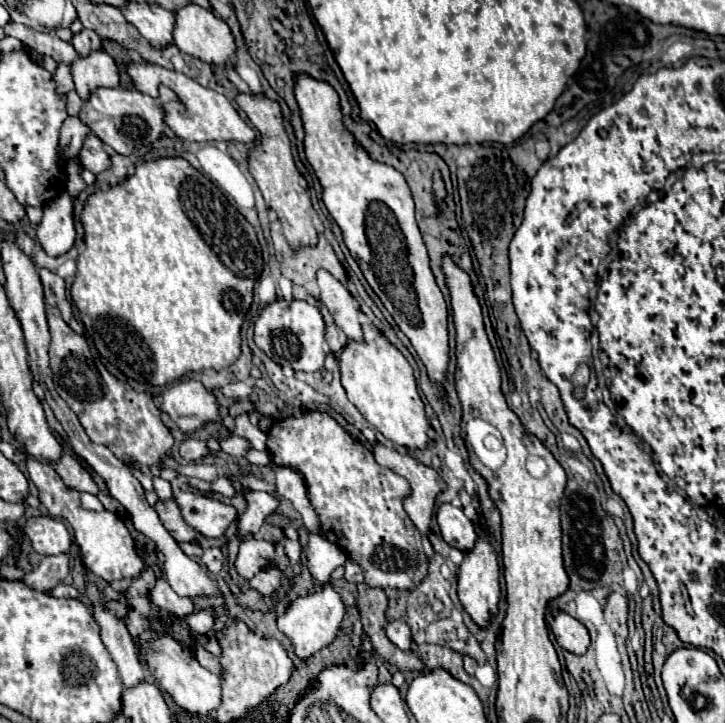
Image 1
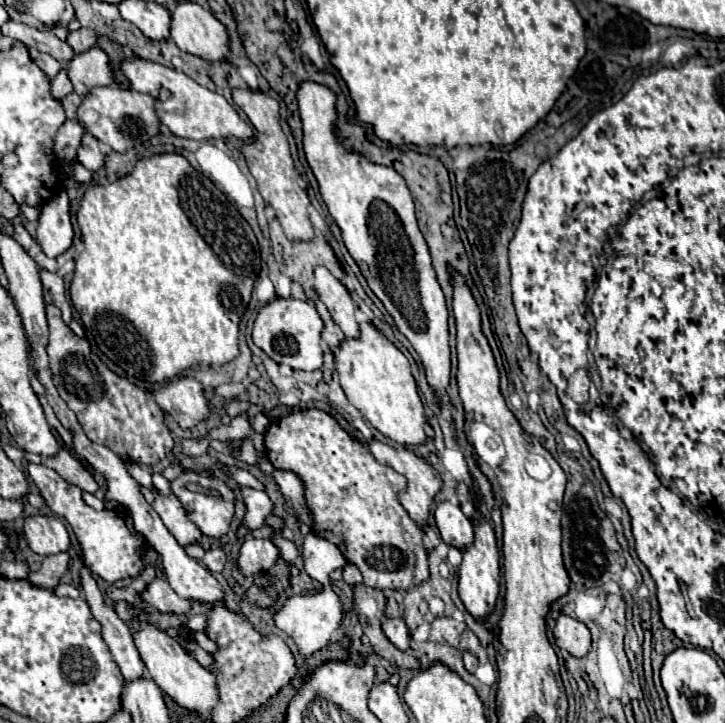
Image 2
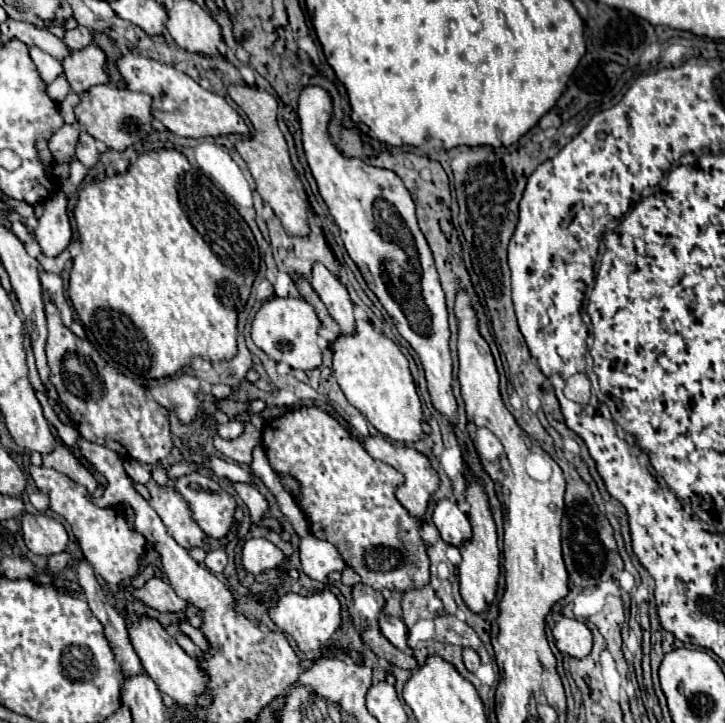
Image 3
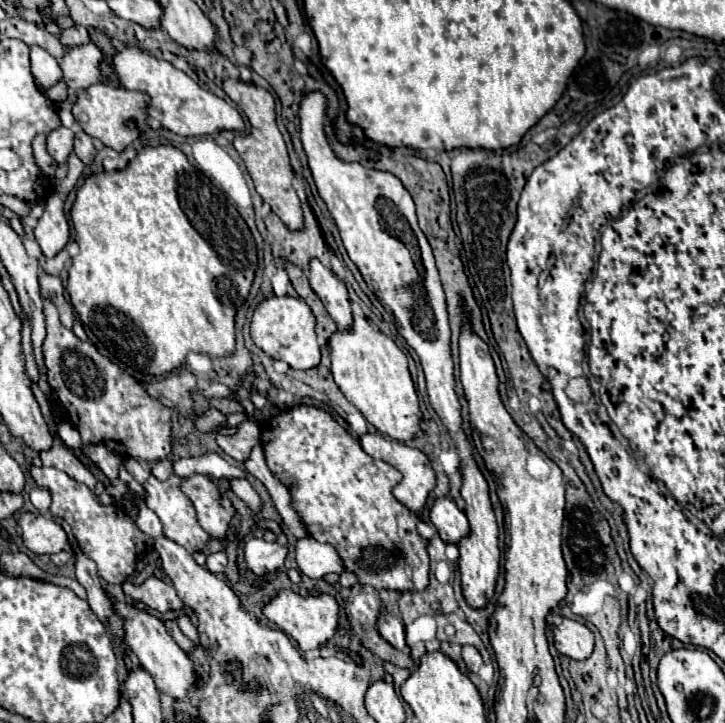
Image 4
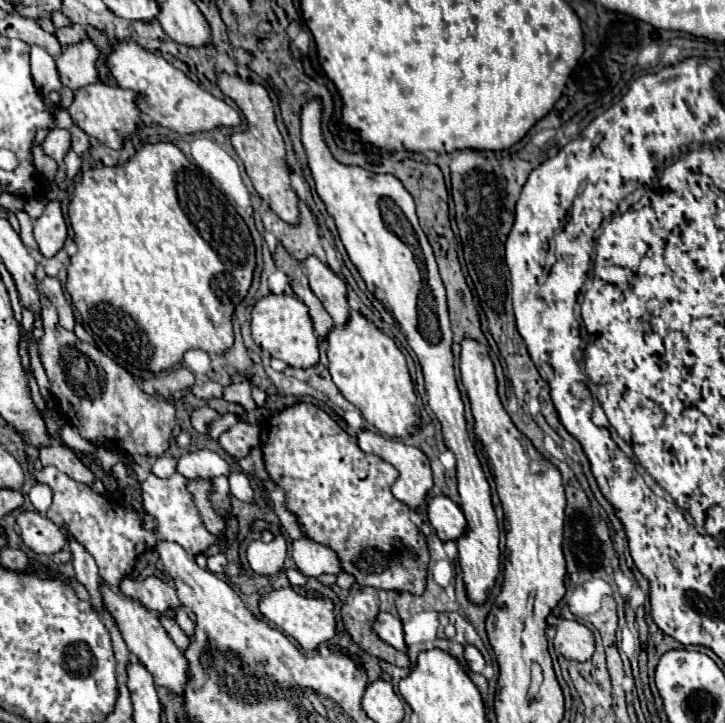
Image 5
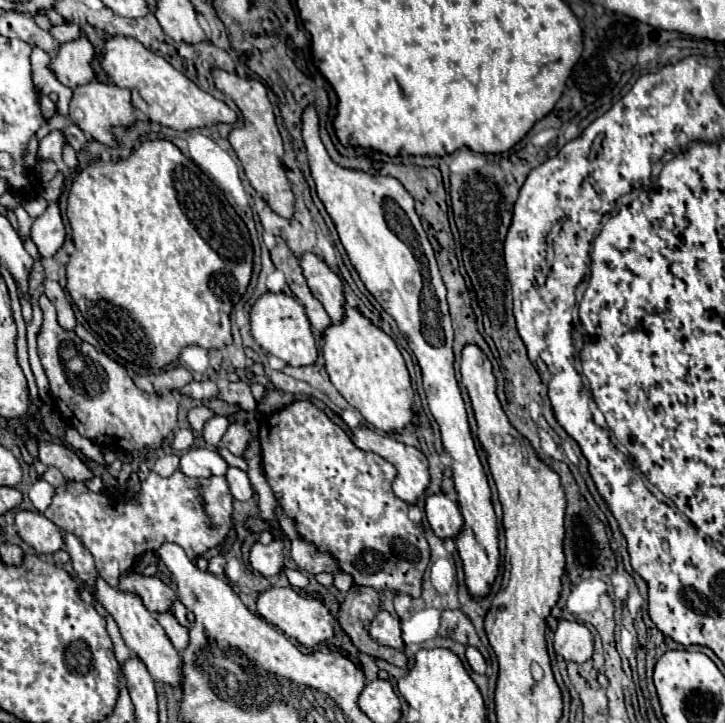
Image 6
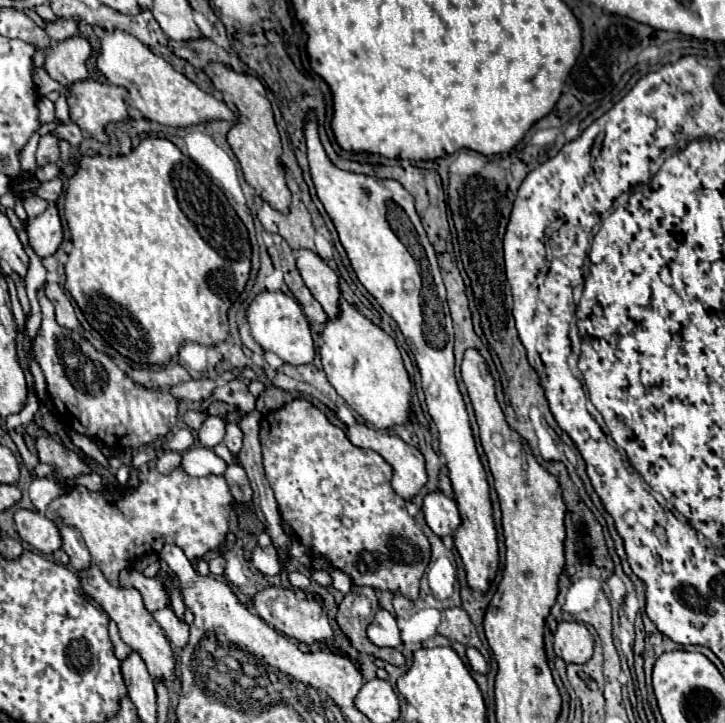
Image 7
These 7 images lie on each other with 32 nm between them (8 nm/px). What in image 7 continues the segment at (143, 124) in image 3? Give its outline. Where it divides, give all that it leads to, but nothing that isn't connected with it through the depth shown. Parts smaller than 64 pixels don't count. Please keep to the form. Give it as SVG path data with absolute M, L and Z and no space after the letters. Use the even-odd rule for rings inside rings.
M78 80L68 86L68 108L70 108L70 120L82 128L82 132L90 134L92 138L100 142L108 142L108 136L104 132L104 126L110 122L122 122L128 120L128 110L126 110L126 92L124 88L116 84L104 84L96 80Z

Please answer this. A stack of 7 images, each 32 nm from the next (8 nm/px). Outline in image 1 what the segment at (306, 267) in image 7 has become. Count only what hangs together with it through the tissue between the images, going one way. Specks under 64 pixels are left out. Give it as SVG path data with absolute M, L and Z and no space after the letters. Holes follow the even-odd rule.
M322 268L316 272L316 284L320 288L320 300L332 314L336 326L350 340L362 340L362 328L358 322L358 302L350 296L346 286Z

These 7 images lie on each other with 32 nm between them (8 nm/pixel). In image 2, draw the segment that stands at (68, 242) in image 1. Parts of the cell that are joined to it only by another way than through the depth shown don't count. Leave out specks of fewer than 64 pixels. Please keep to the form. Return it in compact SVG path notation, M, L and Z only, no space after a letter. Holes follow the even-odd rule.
M58 192L44 206L36 228L36 240L50 258L60 256L72 244L74 230L70 224L70 200L66 192Z

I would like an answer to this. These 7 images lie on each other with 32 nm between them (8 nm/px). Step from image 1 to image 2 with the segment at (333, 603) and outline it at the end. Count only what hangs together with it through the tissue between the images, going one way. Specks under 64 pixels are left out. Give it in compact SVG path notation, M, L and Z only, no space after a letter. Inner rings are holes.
M324 586L322 592L310 594L310 596L288 596L288 600L282 604L282 608L274 614L276 626L292 636L302 656L308 656L320 648L324 648L330 642L332 630L336 630L342 622L342 604L336 592L330 586Z

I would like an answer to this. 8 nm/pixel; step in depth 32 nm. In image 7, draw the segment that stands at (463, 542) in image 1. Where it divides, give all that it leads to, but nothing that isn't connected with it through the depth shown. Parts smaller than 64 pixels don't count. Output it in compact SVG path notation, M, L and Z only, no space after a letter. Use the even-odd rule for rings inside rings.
M428 492L422 502L422 512L430 530L438 536L452 534L460 524L460 514L456 502L442 492Z

